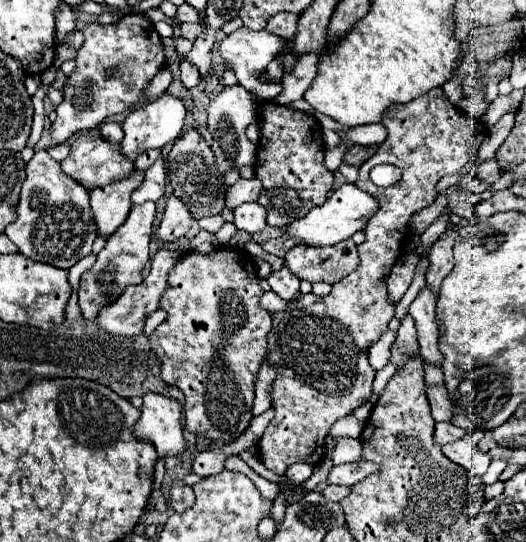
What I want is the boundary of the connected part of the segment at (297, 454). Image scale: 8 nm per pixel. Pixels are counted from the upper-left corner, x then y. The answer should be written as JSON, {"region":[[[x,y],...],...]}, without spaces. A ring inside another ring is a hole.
{"region":[[[436,87],[436,89],[428,91],[426,95],[422,95],[422,97],[414,99],[414,101],[410,101],[410,103],[396,103],[396,105],[392,105],[392,107],[382,115],[382,125],[386,127],[388,137],[386,137],[386,141],[378,147],[378,151],[376,151],[376,153],[374,153],[374,155],[372,155],[372,157],[370,157],[370,159],[360,167],[358,181],[354,183],[358,189],[362,189],[362,191],[366,191],[366,193],[370,193],[370,195],[374,195],[374,197],[378,199],[378,211],[376,211],[376,213],[366,221],[366,229],[364,229],[366,241],[364,241],[362,245],[358,245],[358,253],[362,255],[360,265],[358,265],[358,267],[356,267],[348,277],[344,277],[344,279],[340,279],[338,283],[334,283],[334,285],[332,285],[332,293],[330,293],[330,295],[320,297],[320,295],[314,295],[314,293],[306,293],[306,295],[304,295],[304,293],[300,293],[298,301],[290,301],[290,303],[288,303],[288,307],[286,307],[284,311],[278,311],[278,313],[274,313],[274,315],[272,315],[274,323],[272,323],[272,331],[270,331],[270,335],[268,335],[268,351],[278,349],[278,353],[280,353],[280,357],[276,357],[276,359],[274,359],[274,365],[276,365],[276,379],[274,379],[274,383],[272,383],[272,393],[270,393],[270,397],[272,397],[272,409],[274,409],[274,413],[276,413],[276,415],[274,415],[274,419],[270,421],[270,425],[266,427],[266,431],[264,431],[262,439],[258,441],[258,455],[260,455],[262,463],[266,465],[266,469],[274,471],[276,475],[284,475],[284,473],[286,473],[286,469],[288,469],[290,465],[294,465],[294,463],[310,463],[310,465],[318,465],[318,463],[324,459],[324,437],[328,435],[328,429],[332,427],[332,423],[334,423],[334,421],[338,421],[340,417],[346,417],[352,409],[356,409],[358,405],[362,405],[362,403],[366,403],[366,401],[370,399],[372,381],[374,381],[376,371],[374,371],[374,369],[370,367],[370,363],[368,363],[368,349],[370,349],[370,345],[372,345],[372,343],[376,343],[376,341],[380,339],[380,335],[388,329],[388,321],[394,317],[394,303],[392,303],[392,301],[390,301],[390,297],[388,297],[386,279],[388,279],[388,271],[394,267],[394,263],[398,261],[398,257],[400,257],[400,253],[402,253],[402,241],[406,241],[406,239],[408,239],[408,223],[410,223],[410,217],[412,217],[414,213],[422,211],[424,207],[428,207],[428,205],[432,205],[432,203],[434,203],[434,199],[438,197],[436,185],[438,185],[438,181],[440,181],[444,175],[454,175],[454,173],[458,173],[458,171],[460,171],[460,169],[464,169],[466,165],[474,163],[474,161],[476,161],[476,157],[478,157],[476,125],[474,125],[474,119],[472,119],[472,117],[468,117],[466,113],[456,111],[456,109],[452,107],[452,103],[448,101],[448,97],[444,95],[442,87]],[[378,163],[392,163],[392,165],[400,167],[400,169],[402,169],[402,179],[400,179],[398,183],[390,185],[390,187],[376,187],[376,185],[368,179],[368,173],[370,173],[370,169],[372,169],[374,165],[378,165]]]}

